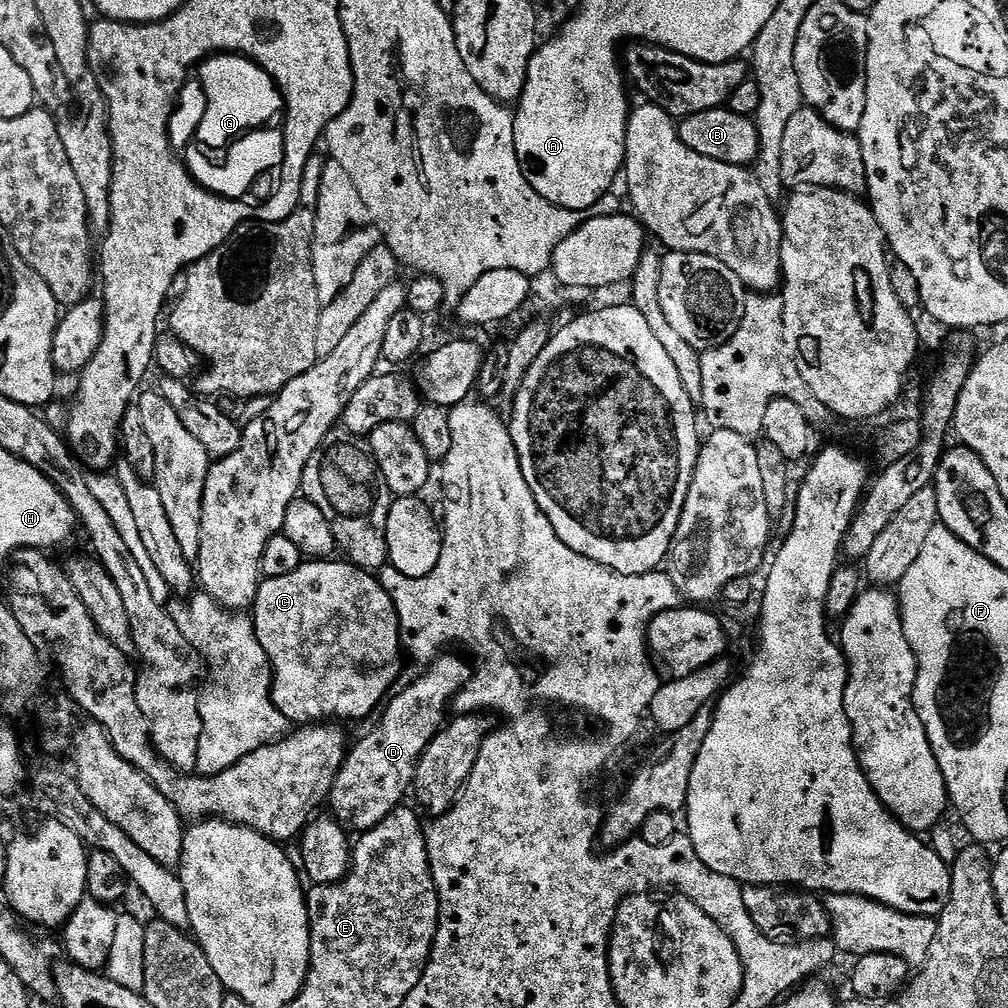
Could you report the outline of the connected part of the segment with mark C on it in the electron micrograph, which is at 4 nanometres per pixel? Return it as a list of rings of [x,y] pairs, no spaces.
[[[336,558],[302,562],[298,570],[290,574],[267,577],[256,595],[256,632],[272,664],[274,706],[296,726],[335,720],[364,720],[372,711],[375,713],[397,687],[402,645],[396,603],[371,571],[358,568],[351,562],[343,563],[339,564]]]

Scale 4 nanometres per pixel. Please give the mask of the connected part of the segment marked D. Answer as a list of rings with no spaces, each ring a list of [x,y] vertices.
[[[448,654],[437,655],[429,663],[433,664],[405,692],[397,691],[387,701],[386,707],[379,713],[381,716],[380,721],[376,724],[376,729],[369,736],[362,737],[357,744],[355,741],[351,745],[348,755],[344,757],[344,765],[340,767],[332,783],[330,805],[332,804],[331,815],[349,829],[367,830],[373,828],[378,822],[382,822],[382,818],[386,818],[395,808],[399,808],[405,803],[404,795],[409,795],[416,767],[426,750],[426,746],[444,727],[446,717],[449,715],[449,713],[447,714],[448,708],[450,712],[456,695],[463,690],[464,683],[468,681],[470,675],[469,665],[467,668],[458,657],[444,655]]]

